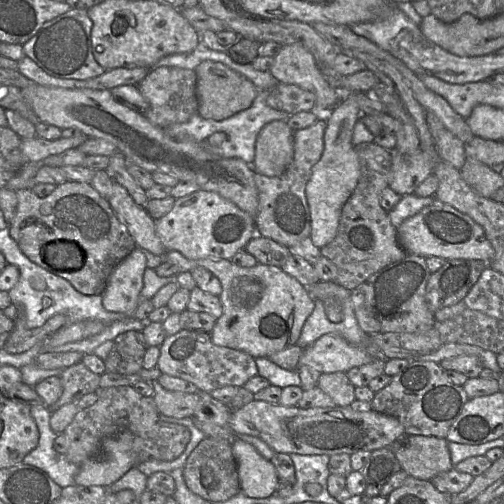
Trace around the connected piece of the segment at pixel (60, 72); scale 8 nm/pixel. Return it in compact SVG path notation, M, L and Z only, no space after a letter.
M70 9L43 24L41 29L22 45L23 52L51 76L61 79L89 80L103 75L104 69L94 58L91 32L93 23L87 10Z

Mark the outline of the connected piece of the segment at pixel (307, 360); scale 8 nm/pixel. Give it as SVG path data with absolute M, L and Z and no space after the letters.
M328 333L304 349L300 365L306 365L320 374L345 373L353 367L371 362L372 357L363 349L348 343L341 336Z

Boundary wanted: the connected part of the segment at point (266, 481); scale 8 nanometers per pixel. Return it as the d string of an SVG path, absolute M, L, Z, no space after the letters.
M240 438L232 439L231 443L232 453L237 463L241 492L251 498L272 496L279 478L271 461Z

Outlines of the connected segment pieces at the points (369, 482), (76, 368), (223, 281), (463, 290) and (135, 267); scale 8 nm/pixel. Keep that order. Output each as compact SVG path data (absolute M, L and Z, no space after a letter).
M381 448L370 452L362 469L366 483L364 494L369 498L379 496L380 490L389 478L402 469L392 448Z
M83 362L63 369L58 377L63 392L59 400L48 407L51 414L63 406L77 403L83 396L99 390L100 376L89 371Z
M173 250L165 252L163 261L176 266L179 272L191 272L201 266L217 277L222 287L218 296L222 315L210 333L211 342L216 346L242 351L254 359L269 358L295 345L306 319L315 308L315 301L307 288L280 267L258 263L254 267L242 268L230 260L189 260Z
M471 259L446 260L443 266L430 274L425 299L431 311L463 301L477 282L487 262Z
M135 248L110 274L102 294L103 307L107 311L133 317L140 302L146 268L144 252Z

